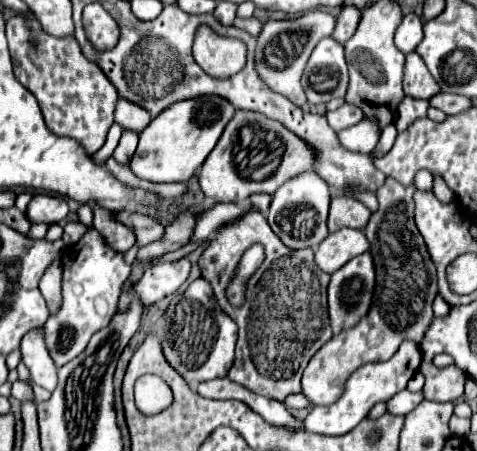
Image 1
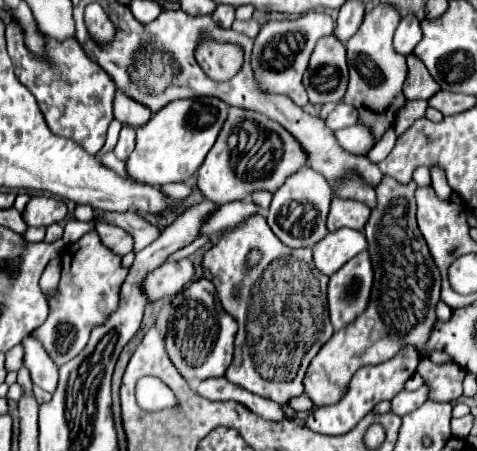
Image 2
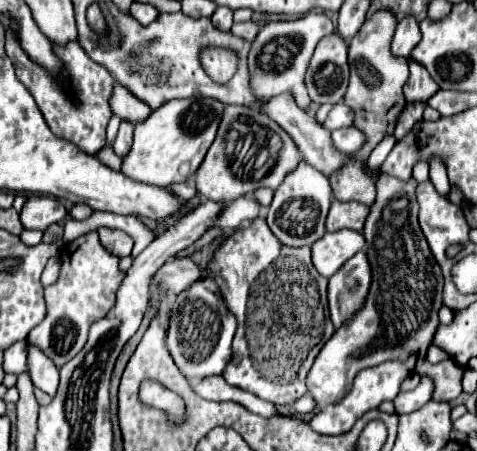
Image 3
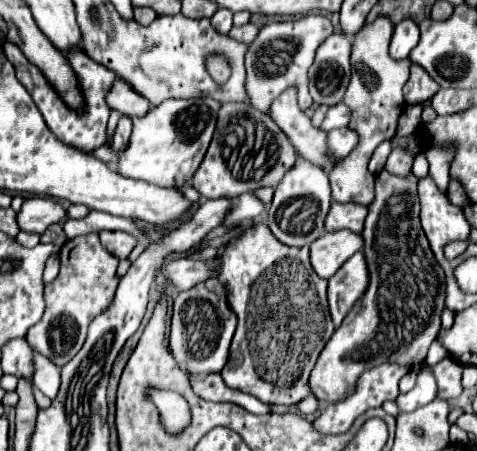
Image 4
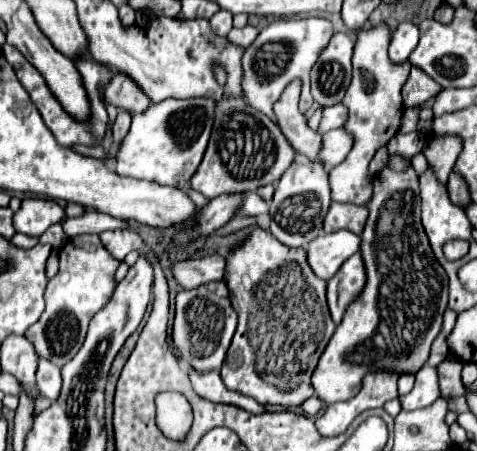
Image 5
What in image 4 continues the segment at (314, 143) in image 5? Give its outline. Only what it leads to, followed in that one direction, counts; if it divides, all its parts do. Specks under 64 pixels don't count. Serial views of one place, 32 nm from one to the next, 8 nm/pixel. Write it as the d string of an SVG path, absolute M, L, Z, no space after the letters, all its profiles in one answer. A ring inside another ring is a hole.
M294 88L286 90L286 92L282 94L282 98L276 98L276 100L272 102L268 116L282 128L282 132L286 132L286 136L288 136L288 138L292 140L292 144L296 146L298 154L304 156L308 162L312 162L314 166L318 166L318 168L322 168L322 170L326 170L326 172L330 172L330 170L338 164L338 162L328 154L328 134L326 134L322 128L316 128L316 126L312 124L312 118L310 118L306 112L302 112L302 110L298 108L296 90L294 90Z

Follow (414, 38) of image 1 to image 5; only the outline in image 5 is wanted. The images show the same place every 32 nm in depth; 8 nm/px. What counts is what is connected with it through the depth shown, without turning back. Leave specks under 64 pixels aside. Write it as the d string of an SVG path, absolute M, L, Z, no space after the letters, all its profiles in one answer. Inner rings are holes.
M412 22L398 24L396 32L392 34L392 42L390 42L390 60L392 62L408 60L410 52L416 48L416 40L418 40L416 24L412 24Z

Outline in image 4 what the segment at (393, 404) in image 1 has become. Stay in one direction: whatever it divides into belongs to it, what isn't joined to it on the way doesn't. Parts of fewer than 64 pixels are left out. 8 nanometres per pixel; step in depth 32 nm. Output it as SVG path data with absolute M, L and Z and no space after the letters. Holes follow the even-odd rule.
M422 370L418 374L418 382L416 382L414 390L410 390L406 394L398 394L396 404L398 404L400 412L412 412L412 410L432 402L434 398L436 398L436 380L430 370Z

